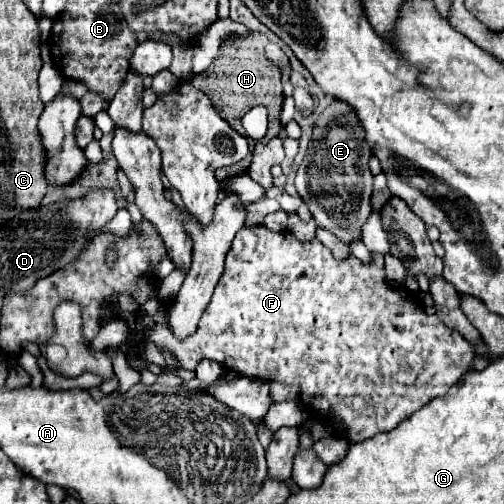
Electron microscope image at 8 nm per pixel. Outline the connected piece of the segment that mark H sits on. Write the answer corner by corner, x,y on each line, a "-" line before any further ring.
252,32
248,38
236,38
236,40
226,40
224,42
224,52
220,54
220,62
216,70
206,72
206,74
196,74
192,78
194,86
204,90
218,114
228,120
232,128
240,132
240,118
254,106
264,106
268,110
268,136
274,138
280,130
280,110
284,102
282,94
282,84
280,84
280,72
270,66
270,62
264,58
264,48
268,44
268,38
260,32

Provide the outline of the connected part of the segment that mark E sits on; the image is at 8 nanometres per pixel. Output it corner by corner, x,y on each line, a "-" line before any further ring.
332,102
316,120
312,146
308,146
306,158
296,174
296,190
308,204
318,226
328,228
342,242
360,238
370,252
386,254
390,250
388,236
380,226
380,216
374,212
370,216
370,196
372,196
372,172
368,170
370,146
364,140
362,124
358,122
354,110
344,102

